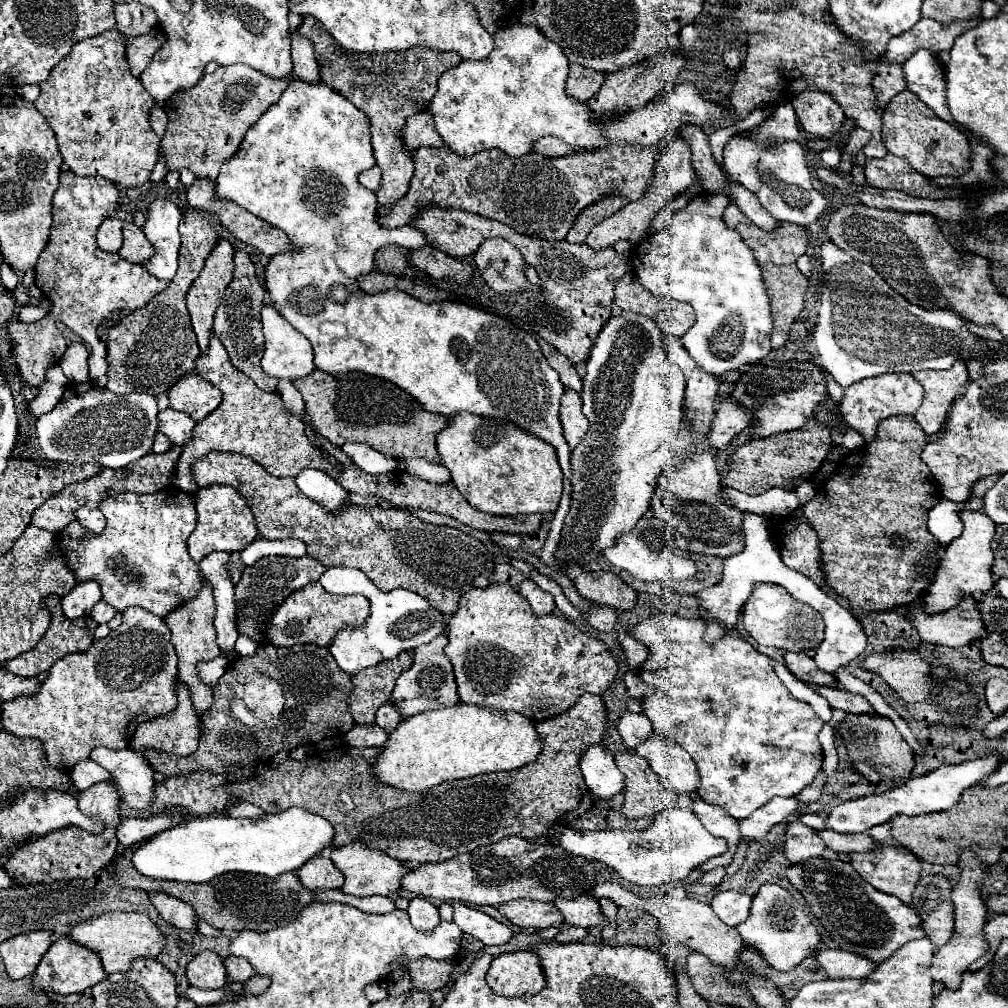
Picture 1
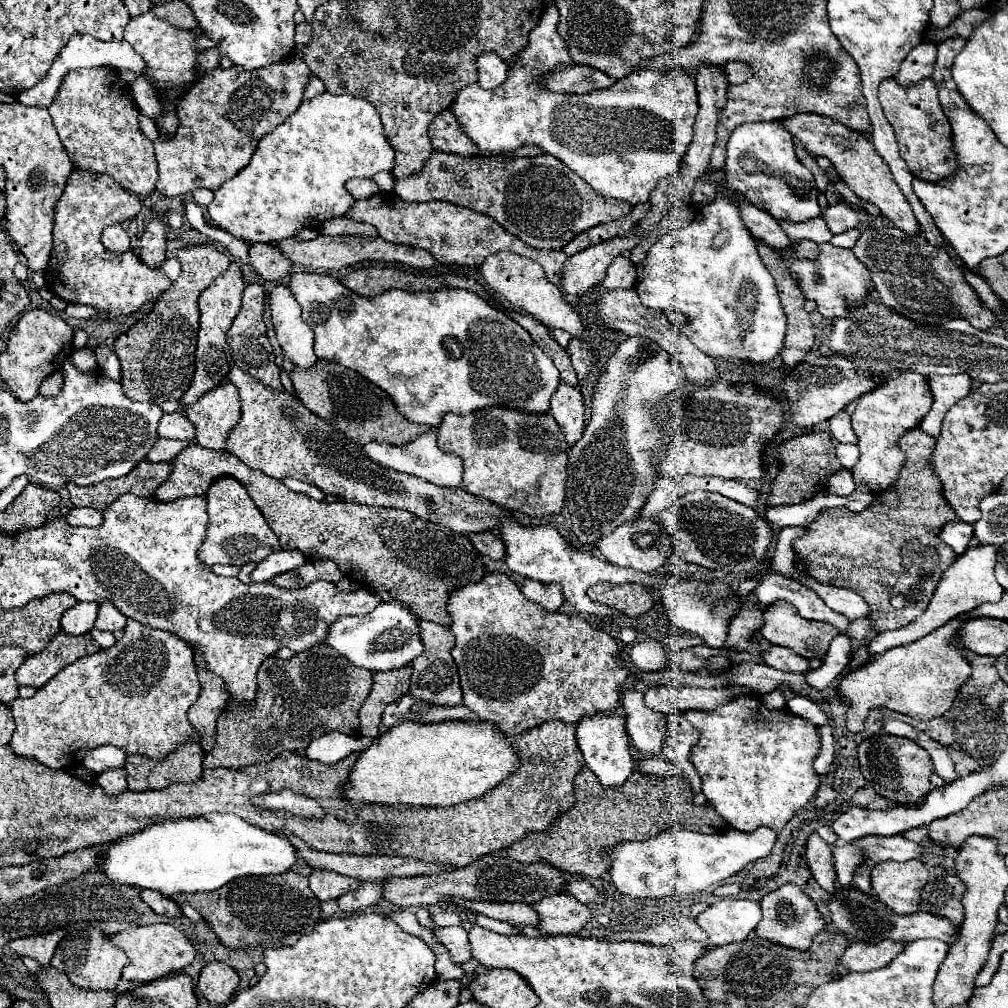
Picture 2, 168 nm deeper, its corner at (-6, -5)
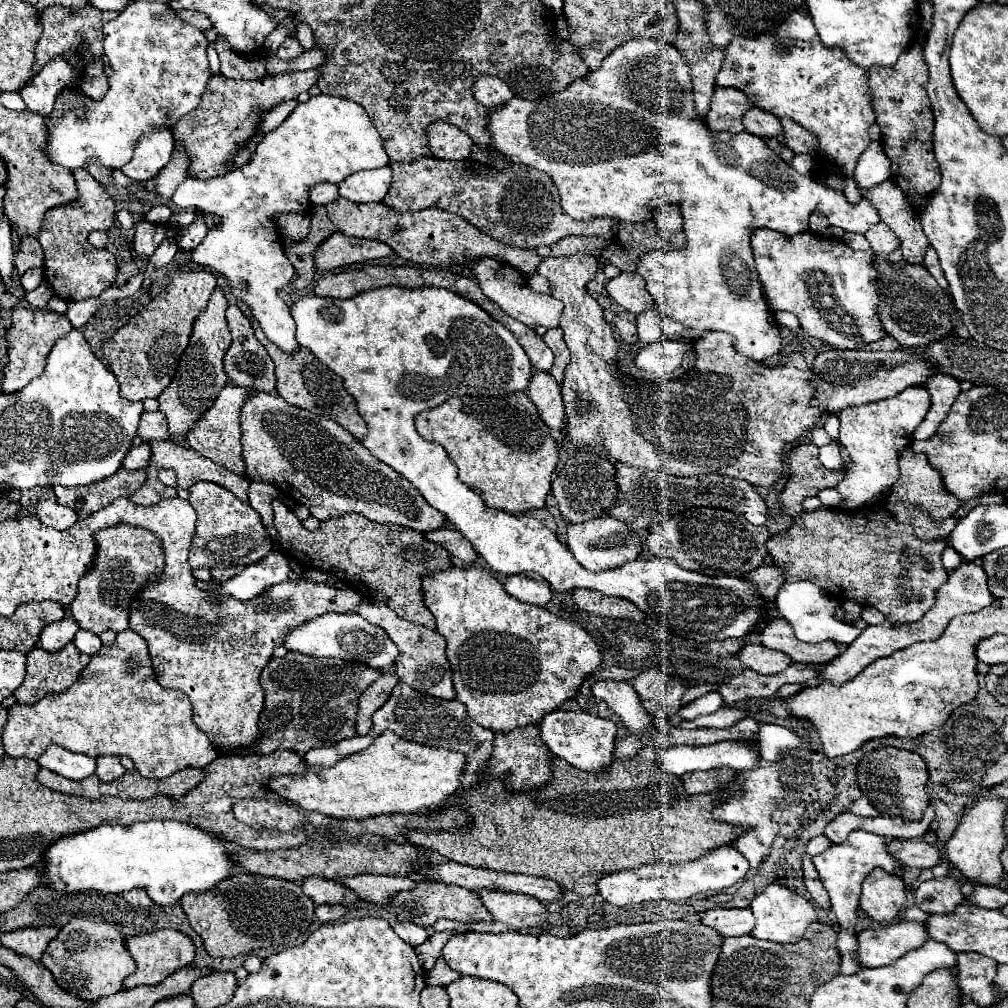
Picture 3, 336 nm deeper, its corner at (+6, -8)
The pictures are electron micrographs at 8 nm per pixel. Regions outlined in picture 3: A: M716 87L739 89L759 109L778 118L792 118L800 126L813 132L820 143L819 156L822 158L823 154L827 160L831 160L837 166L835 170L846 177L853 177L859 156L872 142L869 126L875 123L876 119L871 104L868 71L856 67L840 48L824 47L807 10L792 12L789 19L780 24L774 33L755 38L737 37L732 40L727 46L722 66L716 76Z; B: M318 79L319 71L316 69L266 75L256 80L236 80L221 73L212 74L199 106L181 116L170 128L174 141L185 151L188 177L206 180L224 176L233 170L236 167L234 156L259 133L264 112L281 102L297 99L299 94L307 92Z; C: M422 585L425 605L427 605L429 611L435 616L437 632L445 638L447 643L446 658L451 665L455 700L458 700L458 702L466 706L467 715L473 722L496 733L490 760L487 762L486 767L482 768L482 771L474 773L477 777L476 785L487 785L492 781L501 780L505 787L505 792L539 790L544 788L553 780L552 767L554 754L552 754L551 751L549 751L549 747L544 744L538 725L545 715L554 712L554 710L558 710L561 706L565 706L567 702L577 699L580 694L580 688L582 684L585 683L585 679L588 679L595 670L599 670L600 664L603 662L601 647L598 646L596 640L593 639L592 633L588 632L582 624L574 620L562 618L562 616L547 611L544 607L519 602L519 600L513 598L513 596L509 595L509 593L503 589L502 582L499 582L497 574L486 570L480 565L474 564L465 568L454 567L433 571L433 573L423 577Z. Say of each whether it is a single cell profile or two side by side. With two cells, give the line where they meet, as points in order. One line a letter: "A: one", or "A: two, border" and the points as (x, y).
A: one
B: one
C: two, border (537, 725), (529, 723), (526, 726), (517, 727), (507, 732), (496, 733)

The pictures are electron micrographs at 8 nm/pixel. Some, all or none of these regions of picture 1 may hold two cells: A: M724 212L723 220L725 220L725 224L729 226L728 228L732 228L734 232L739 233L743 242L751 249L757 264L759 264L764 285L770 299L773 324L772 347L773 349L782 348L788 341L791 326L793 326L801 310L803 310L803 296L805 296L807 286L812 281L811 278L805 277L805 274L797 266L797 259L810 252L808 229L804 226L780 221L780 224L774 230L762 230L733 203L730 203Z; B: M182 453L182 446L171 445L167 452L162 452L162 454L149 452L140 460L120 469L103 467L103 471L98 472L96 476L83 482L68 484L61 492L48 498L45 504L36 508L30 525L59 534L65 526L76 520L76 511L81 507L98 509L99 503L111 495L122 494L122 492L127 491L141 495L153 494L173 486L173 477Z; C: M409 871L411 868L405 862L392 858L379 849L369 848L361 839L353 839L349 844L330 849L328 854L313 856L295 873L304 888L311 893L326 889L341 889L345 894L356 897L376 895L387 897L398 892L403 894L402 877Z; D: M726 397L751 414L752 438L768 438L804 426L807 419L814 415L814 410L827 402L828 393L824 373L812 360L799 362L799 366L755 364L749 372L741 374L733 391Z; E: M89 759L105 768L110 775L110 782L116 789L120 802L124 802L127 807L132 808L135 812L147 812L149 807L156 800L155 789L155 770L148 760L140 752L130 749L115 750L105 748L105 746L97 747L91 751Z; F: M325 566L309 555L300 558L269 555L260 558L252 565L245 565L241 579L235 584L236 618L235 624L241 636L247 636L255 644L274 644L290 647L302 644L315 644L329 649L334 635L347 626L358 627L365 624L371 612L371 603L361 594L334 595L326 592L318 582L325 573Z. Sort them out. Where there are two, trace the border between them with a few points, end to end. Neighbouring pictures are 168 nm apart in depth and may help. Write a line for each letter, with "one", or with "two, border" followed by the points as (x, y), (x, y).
A: one
B: one
C: two, border (328, 854), (327, 856), (342, 874), (343, 882), (341, 888)
D: one
E: one
F: two, border (317, 581), (307, 583), (295, 589), (274, 610), (264, 630), (270, 642)

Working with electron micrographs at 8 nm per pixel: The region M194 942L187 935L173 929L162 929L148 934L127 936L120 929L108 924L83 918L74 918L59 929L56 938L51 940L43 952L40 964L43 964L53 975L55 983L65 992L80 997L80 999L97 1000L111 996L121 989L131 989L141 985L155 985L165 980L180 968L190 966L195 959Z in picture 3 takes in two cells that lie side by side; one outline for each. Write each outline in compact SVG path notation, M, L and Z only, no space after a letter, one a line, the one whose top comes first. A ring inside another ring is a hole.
M74 918L59 929L57 937L51 940L43 952L40 964L51 972L55 983L65 992L80 997L82 1000L97 1000L104 996L111 996L122 989L124 978L135 972L136 969L135 961L125 949L124 938L125 935L120 932L120 929L107 922Z
M162 929L148 934L136 934L124 938L125 949L135 961L135 972L125 977L122 989L131 989L141 985L155 985L165 980L180 968L190 966L195 959L194 942L187 935L173 929Z

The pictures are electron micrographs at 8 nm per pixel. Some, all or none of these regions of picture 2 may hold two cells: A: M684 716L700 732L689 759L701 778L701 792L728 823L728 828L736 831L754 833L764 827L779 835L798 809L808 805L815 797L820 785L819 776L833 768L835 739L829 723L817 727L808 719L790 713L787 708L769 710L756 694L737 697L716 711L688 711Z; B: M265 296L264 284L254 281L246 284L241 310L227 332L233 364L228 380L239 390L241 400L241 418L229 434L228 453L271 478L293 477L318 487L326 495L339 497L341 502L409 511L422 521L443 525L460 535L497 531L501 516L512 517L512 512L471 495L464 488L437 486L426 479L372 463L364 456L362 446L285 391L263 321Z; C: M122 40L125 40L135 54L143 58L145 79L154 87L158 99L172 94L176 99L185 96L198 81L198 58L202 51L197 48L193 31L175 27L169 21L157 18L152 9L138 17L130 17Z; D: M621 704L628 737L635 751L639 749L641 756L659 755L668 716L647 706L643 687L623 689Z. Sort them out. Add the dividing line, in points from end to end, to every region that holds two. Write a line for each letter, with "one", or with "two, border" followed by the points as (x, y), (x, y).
A: two, border (817, 727), (819, 747), (813, 760), (813, 767), (819, 775)
B: two, border (233, 365), (254, 376), (266, 386), (283, 390)
C: one
D: one

